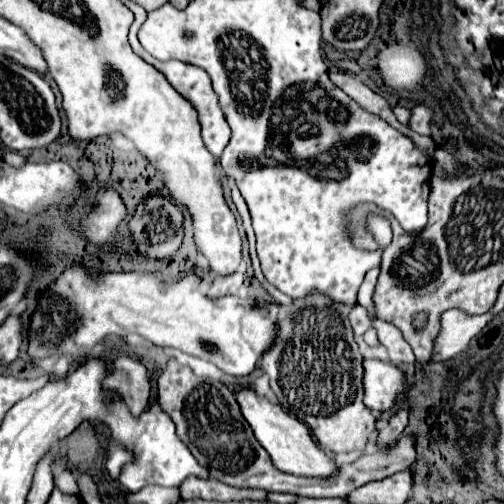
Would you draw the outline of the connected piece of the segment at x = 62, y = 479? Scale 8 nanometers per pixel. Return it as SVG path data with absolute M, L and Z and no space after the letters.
M56 468L56 470L54 470L54 480L56 480L56 484L58 484L64 492L70 492L70 494L80 496L80 490L78 490L78 486L76 486L76 482L74 482L74 476L72 476L70 472L66 472L64 468Z

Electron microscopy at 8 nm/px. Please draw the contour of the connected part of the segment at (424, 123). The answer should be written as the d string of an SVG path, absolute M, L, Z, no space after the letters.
M414 106L414 108L410 108L408 126L410 126L414 132L428 134L428 136L430 136L430 118L432 118L432 112L430 112L426 106Z

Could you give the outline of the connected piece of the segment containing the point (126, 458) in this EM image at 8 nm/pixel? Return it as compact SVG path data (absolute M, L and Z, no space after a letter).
M110 442L110 452L108 452L108 458L106 458L106 468L108 468L108 472L110 472L110 476L114 480L118 480L118 472L124 466L124 462L130 462L130 460L132 460L132 454L128 454L128 450L120 448L116 442Z

